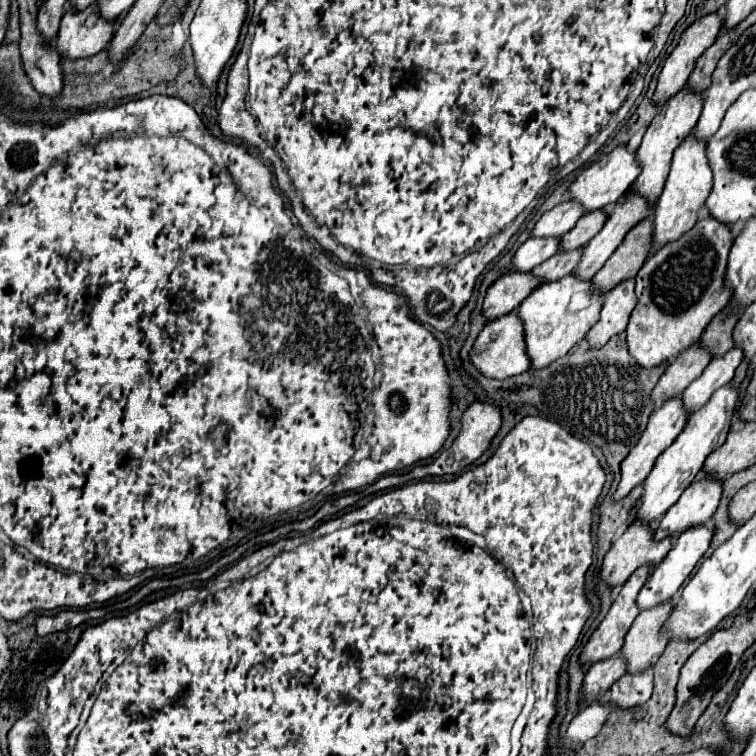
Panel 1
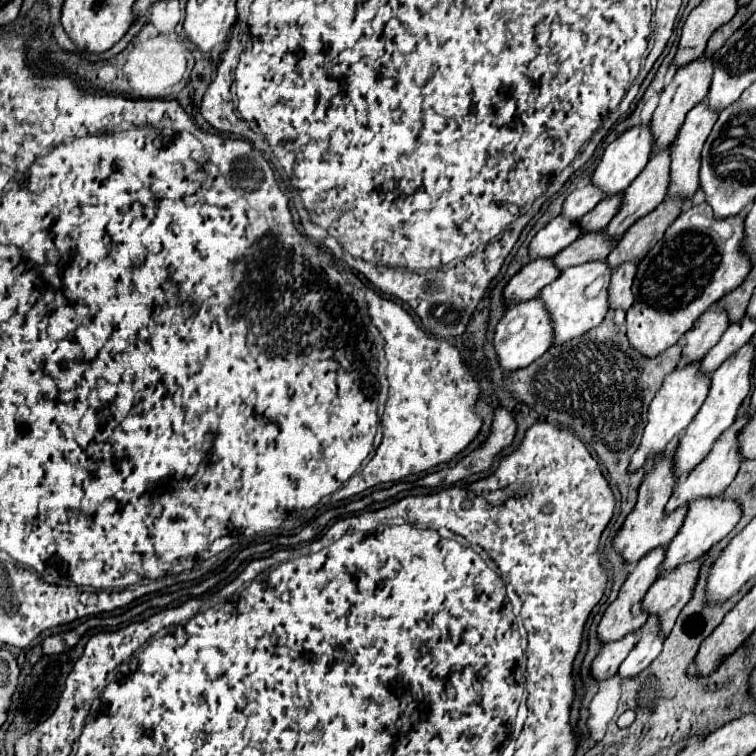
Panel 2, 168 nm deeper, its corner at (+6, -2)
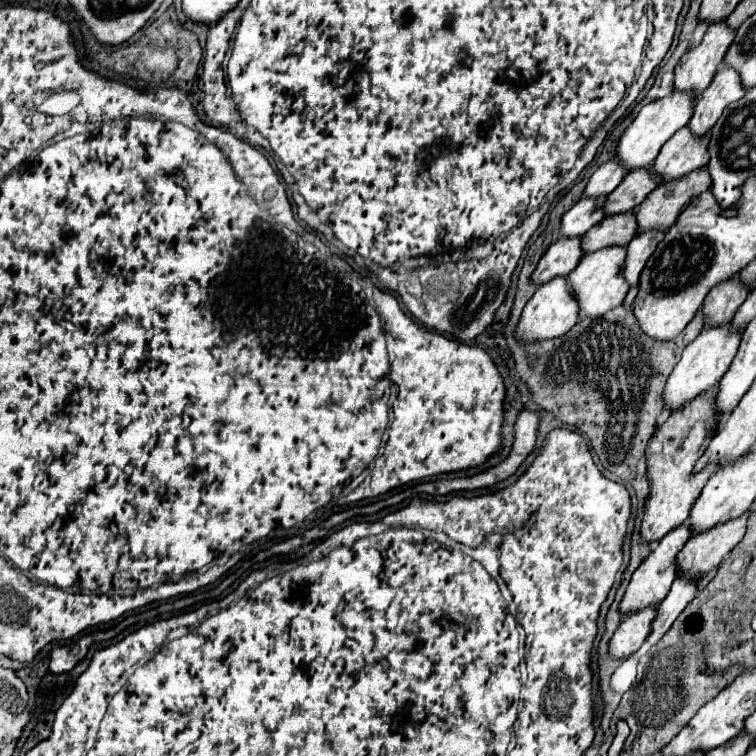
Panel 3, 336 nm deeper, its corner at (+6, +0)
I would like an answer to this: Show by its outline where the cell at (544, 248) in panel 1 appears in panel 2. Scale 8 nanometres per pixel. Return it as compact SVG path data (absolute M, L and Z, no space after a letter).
M564 217L552 219L544 229L540 229L534 239L528 245L530 257L554 257L564 247L568 247L572 241L580 237L578 223L572 223Z

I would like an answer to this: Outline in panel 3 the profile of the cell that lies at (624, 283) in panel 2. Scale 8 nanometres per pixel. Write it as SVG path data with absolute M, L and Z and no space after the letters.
M650 229L650 231L644 231L640 235L636 235L630 245L628 245L628 257L626 257L626 265L624 265L624 275L626 275L626 281L634 287L638 283L638 277L640 277L640 271L644 269L646 261L650 259L650 255L654 253L658 241L662 241L664 237L664 231L658 231L658 229Z

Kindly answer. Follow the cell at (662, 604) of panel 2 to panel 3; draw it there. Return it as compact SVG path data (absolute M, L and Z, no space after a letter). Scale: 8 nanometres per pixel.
M750 511L694 535L678 553L680 573L690 573L700 577L706 571L712 571L714 567L718 567L722 559L742 541L746 533L748 517L750 517Z

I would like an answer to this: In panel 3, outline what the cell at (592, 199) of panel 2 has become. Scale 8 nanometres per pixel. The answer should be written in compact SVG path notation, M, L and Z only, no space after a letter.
M612 159L608 163L604 163L602 167L596 169L596 173L590 177L584 195L586 197L600 197L600 195L610 195L614 191L614 187L620 185L620 181L624 179L624 175L628 173L628 169L624 165L618 163L618 159Z

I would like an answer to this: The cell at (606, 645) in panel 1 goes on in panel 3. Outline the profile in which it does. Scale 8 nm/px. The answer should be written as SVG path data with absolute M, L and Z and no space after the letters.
M684 523L680 527L676 527L674 531L670 531L664 539L658 541L656 549L642 561L642 565L634 571L632 575L632 581L626 589L626 595L620 603L620 611L622 615L628 615L632 611L638 611L642 607L648 607L648 605L658 605L666 593L670 591L670 585L674 581L674 577L678 577L678 565L676 565L676 555L680 553L680 549L686 545L686 541L692 537L692 529L690 529L690 523Z

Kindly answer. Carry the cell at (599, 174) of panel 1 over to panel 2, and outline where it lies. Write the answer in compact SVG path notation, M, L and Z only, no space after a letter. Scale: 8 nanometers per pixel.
M632 127L628 131L624 131L618 139L614 139L606 149L604 149L604 155L598 163L598 167L594 169L590 181L594 187L598 187L604 197L610 197L610 195L618 195L622 193L630 183L632 179L646 167L648 159L652 155L652 133L650 133L650 127Z

